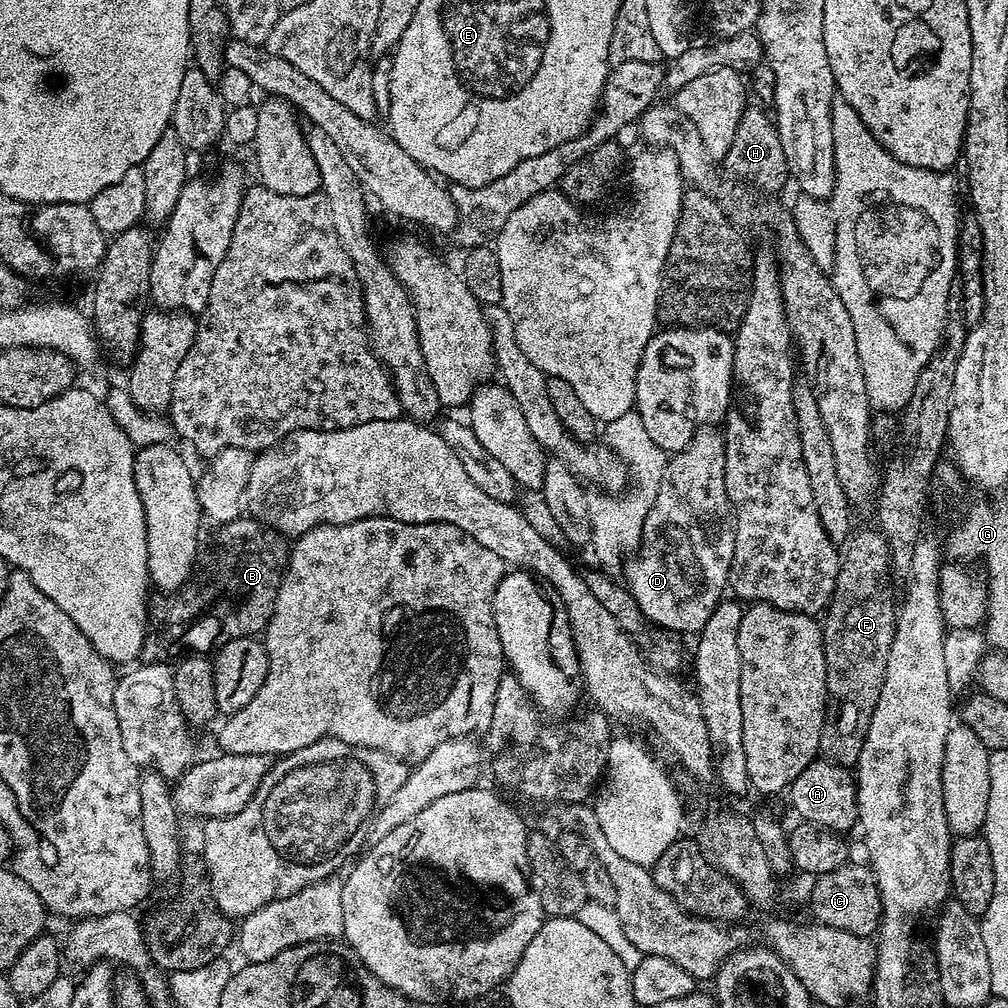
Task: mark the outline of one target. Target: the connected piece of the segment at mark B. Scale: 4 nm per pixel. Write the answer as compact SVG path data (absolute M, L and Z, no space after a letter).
M241 515L238 520L231 520L225 524L219 525L218 531L220 536L224 539L224 544L228 549L224 552L224 565L220 568L220 580L212 580L208 585L205 586L201 592L195 592L191 586L185 587L179 594L172 594L167 597L168 604L155 605L154 611L150 616L150 624L156 632L161 636L162 639L168 640L164 644L166 651L172 655L172 658L179 657L181 653L185 652L188 654L208 654L213 650L218 650L226 642L230 642L234 638L242 638L243 636L255 637L257 634L263 633L264 629L267 628L270 618L272 617L272 611L274 610L274 602L278 598L278 590L282 586L282 578L284 577L284 571L288 569L288 554L290 551L289 541L285 536L278 530L274 530L270 526L266 526L261 520L253 520L251 515Z

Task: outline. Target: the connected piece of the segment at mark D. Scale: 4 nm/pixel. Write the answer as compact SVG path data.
M716 426L698 428L684 451L667 457L662 482L644 519L640 547L627 561L626 587L649 624L683 634L703 630L728 588L735 529L726 494L723 431Z

